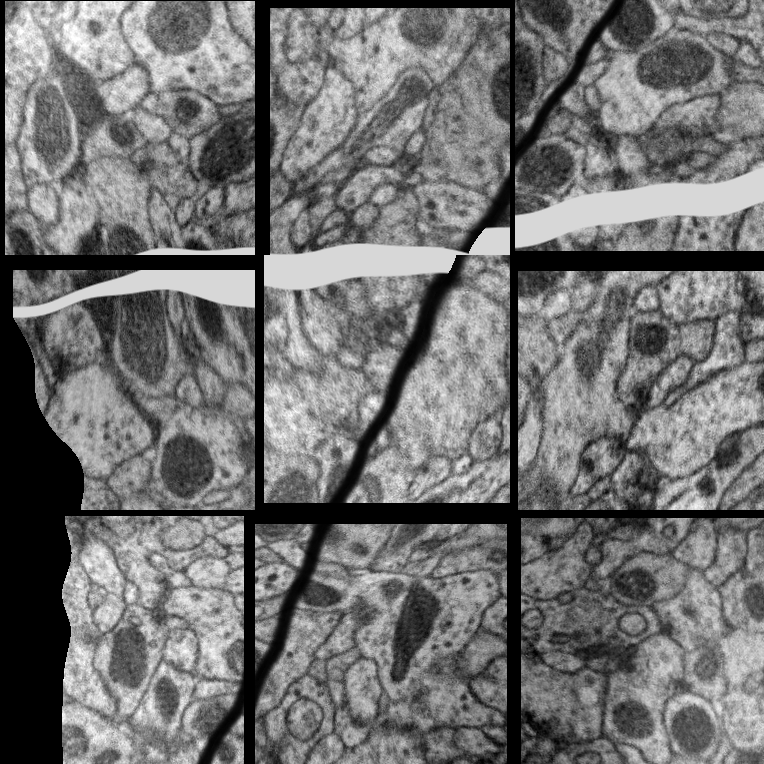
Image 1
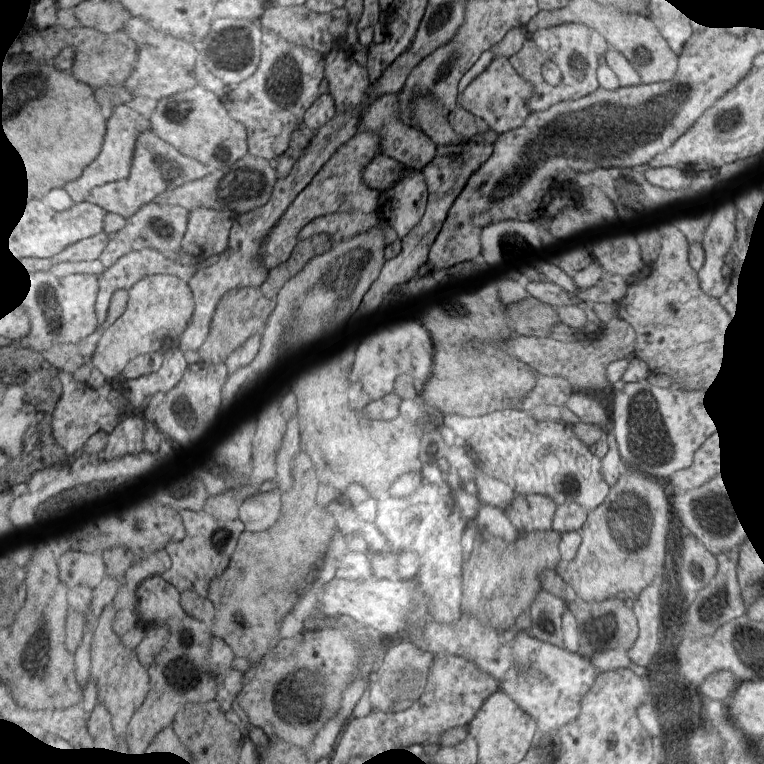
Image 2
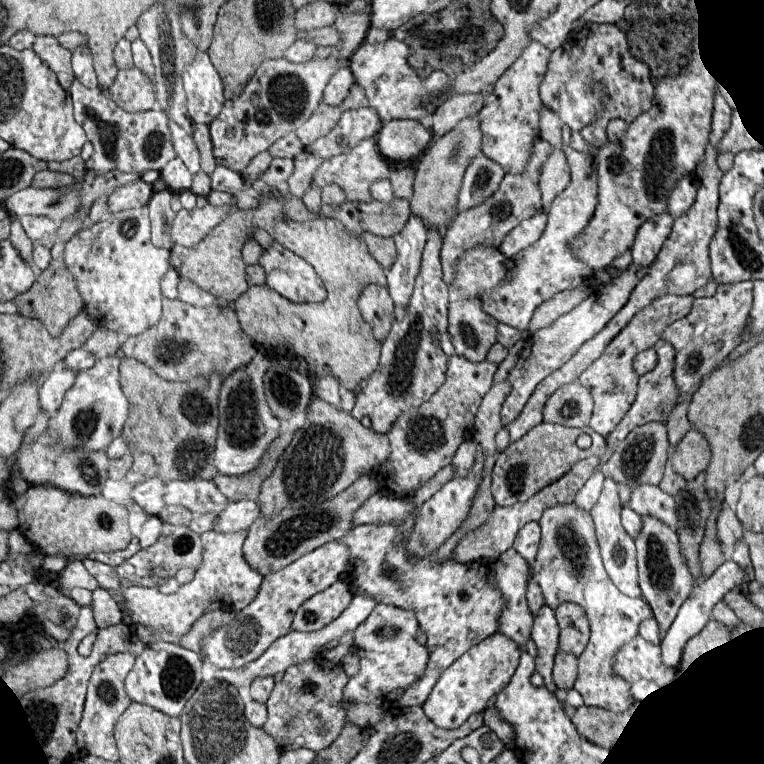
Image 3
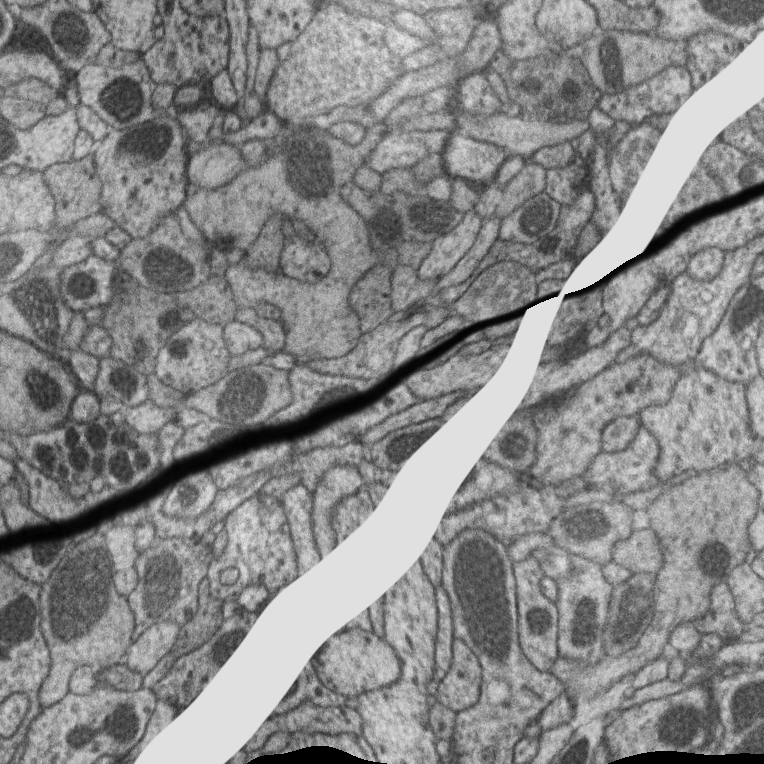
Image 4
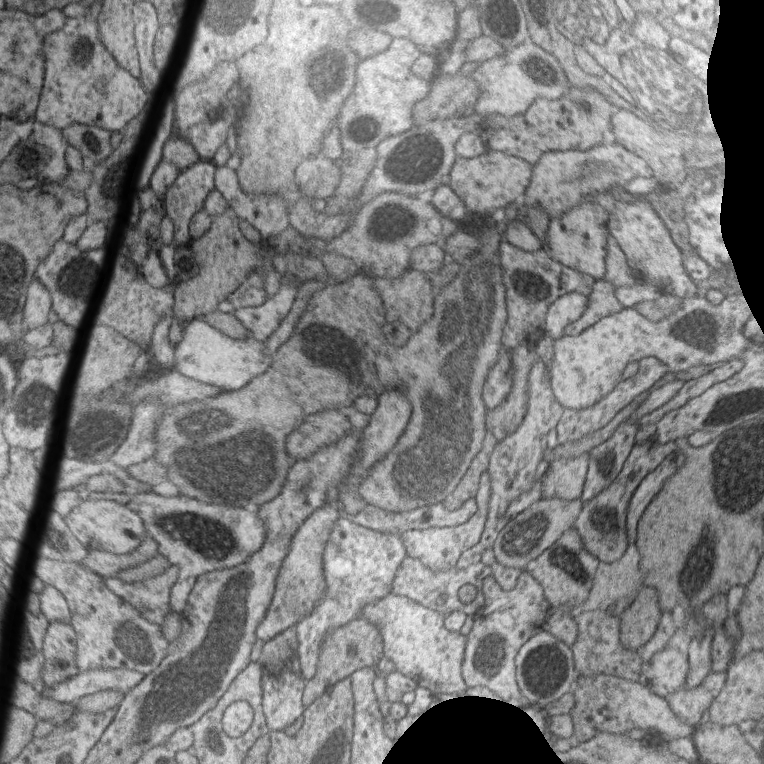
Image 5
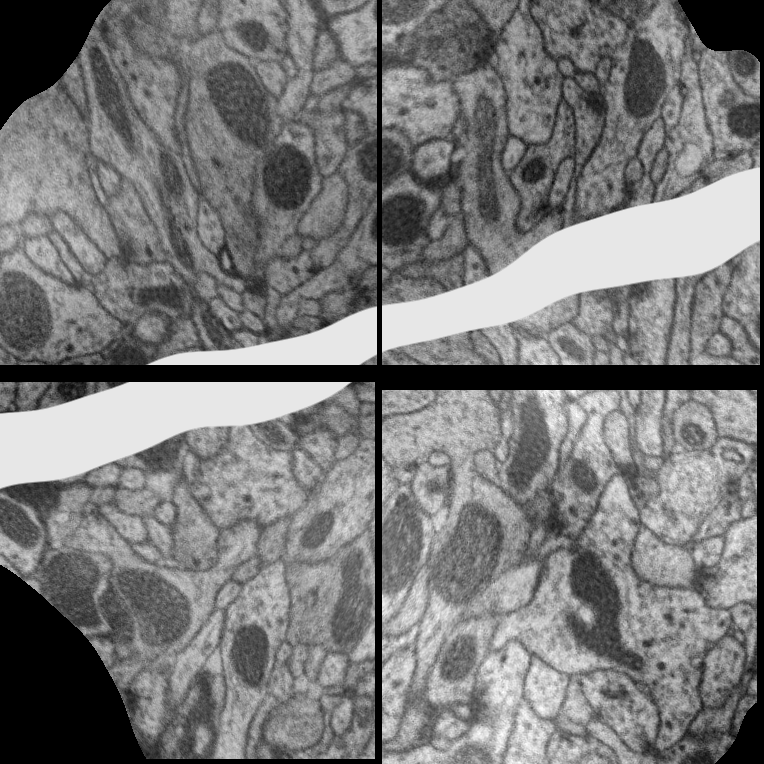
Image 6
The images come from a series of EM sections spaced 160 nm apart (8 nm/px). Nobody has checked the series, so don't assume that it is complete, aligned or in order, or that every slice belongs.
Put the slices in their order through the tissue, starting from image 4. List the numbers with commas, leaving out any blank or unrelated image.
4, 3, 6, 1, 5, 2

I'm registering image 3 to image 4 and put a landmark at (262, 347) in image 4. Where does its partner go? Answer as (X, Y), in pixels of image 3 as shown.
(311, 398)

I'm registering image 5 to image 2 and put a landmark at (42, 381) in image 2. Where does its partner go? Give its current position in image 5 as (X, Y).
(704, 281)

